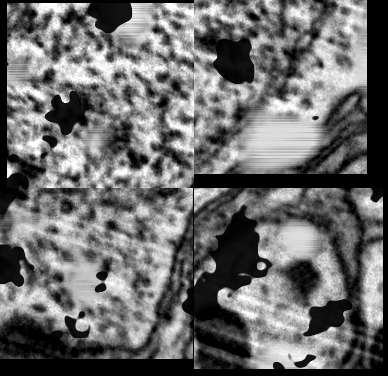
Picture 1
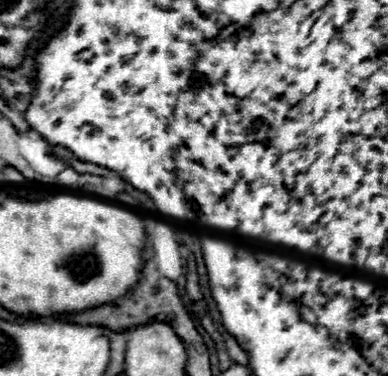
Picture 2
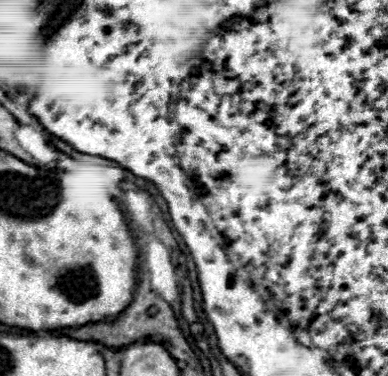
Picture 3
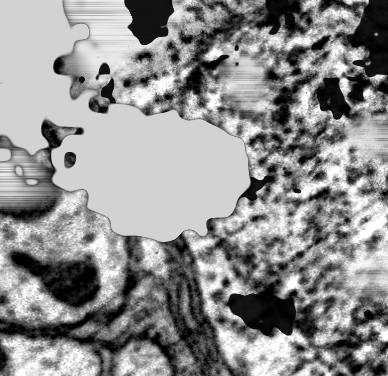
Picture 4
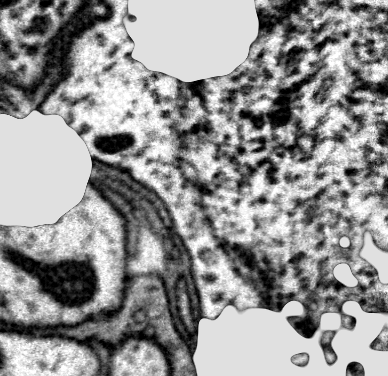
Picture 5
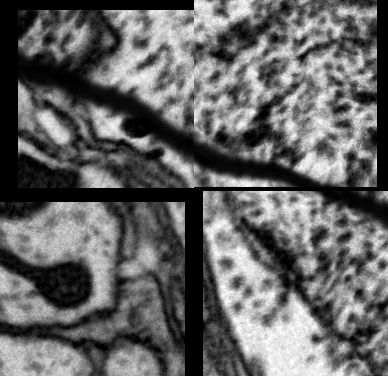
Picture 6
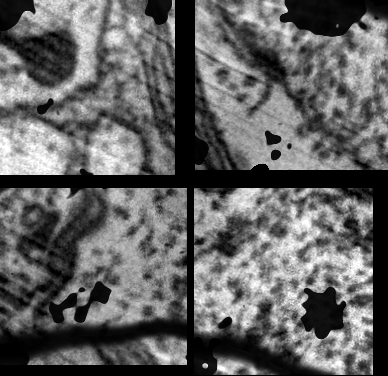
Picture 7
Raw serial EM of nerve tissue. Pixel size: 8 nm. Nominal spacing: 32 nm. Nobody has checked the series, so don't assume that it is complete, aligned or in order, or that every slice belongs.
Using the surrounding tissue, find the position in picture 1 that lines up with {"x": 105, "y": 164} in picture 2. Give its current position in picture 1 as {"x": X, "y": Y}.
{"x": 172, "y": 263}

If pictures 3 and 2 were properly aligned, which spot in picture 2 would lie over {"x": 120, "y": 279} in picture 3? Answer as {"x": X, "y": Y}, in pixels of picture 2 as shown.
{"x": 123, "y": 258}

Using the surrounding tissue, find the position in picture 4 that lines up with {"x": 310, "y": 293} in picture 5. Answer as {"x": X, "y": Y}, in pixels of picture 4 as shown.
{"x": 310, "y": 293}

